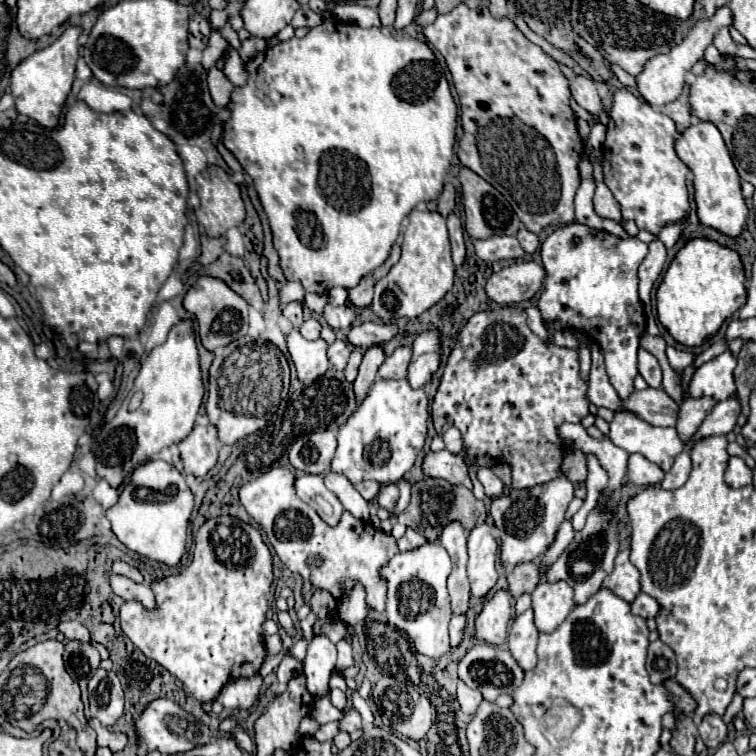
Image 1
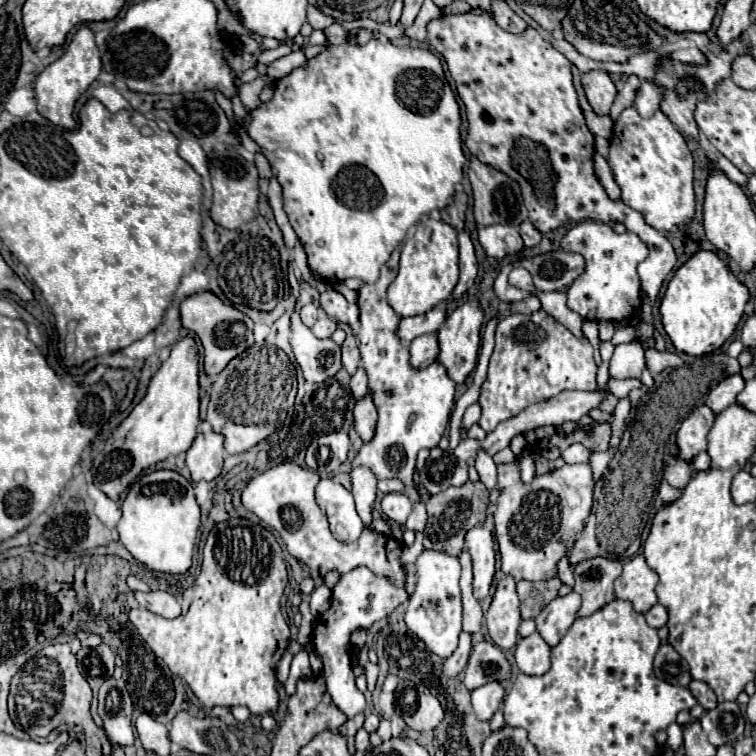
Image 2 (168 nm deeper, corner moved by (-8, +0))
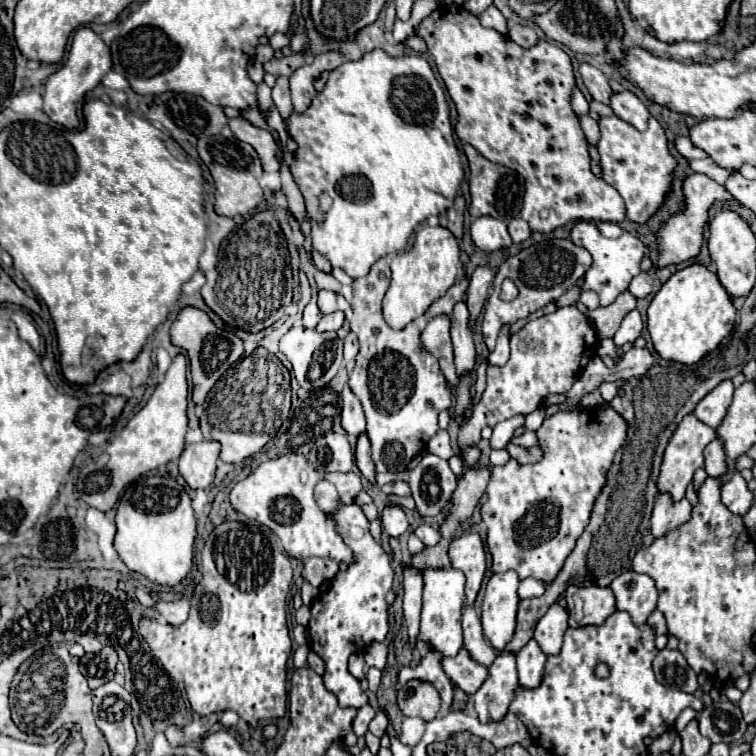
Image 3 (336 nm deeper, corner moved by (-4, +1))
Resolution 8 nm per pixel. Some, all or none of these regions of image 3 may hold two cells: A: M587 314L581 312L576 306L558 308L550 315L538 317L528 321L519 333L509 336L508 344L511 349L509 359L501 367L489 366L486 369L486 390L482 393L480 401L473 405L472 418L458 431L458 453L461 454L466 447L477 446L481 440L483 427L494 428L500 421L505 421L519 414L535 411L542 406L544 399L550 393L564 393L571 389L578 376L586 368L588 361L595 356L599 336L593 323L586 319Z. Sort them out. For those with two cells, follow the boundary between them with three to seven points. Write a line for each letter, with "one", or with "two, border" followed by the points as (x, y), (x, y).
A: one

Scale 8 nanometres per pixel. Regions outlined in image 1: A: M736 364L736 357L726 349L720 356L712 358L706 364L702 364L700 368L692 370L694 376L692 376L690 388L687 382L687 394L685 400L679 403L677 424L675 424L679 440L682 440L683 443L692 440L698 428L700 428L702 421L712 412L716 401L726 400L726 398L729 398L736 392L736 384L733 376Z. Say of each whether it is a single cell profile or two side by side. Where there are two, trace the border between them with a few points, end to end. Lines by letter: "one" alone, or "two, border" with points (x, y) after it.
A: two, border (687, 394), (693, 397), (708, 396), (715, 401)

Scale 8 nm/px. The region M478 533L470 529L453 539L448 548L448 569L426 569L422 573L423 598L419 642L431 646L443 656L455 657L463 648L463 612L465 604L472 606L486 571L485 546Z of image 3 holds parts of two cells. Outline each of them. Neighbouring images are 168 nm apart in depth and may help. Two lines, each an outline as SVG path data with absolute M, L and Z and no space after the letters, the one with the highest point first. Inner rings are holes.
M470 529L461 537L453 539L448 548L450 566L465 576L466 604L472 606L486 571L485 546L478 533Z
M453 567L426 569L422 573L423 598L419 642L443 656L455 657L463 648L463 612L466 604L464 573Z

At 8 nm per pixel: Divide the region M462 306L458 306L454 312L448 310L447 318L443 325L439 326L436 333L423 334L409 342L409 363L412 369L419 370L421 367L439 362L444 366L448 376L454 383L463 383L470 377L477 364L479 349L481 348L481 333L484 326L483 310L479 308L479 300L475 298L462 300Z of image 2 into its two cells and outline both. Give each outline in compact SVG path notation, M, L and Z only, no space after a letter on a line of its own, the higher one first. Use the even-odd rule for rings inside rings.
M475 298L462 300L454 312L448 310L447 318L435 333L438 341L438 355L435 362L444 366L448 376L454 383L463 383L470 377L477 364L479 349L481 348L481 333L484 326L483 310L479 308L479 300Z
M423 334L414 338L409 345L409 363L412 369L430 366L438 355L438 341L436 334Z

